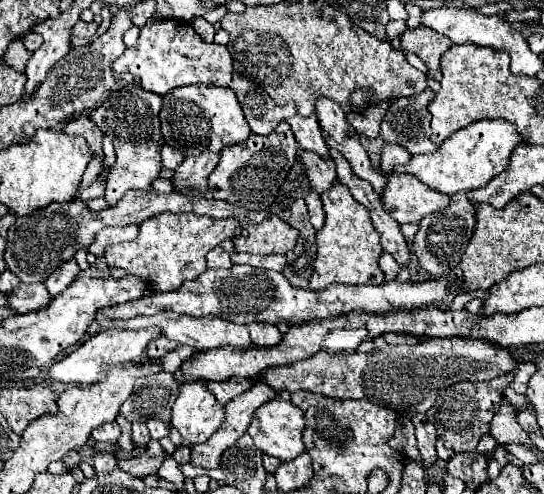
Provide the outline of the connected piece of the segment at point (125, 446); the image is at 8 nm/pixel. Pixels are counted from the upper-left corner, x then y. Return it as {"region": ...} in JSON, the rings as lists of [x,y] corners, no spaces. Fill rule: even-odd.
{"region":[[[117,415],[117,419],[115,419],[117,423],[119,423],[119,427],[121,427],[121,437],[119,437],[119,441],[117,441],[117,445],[123,449],[123,451],[133,451],[135,447],[133,447],[133,441],[131,441],[131,423],[123,417],[123,415]]]}

